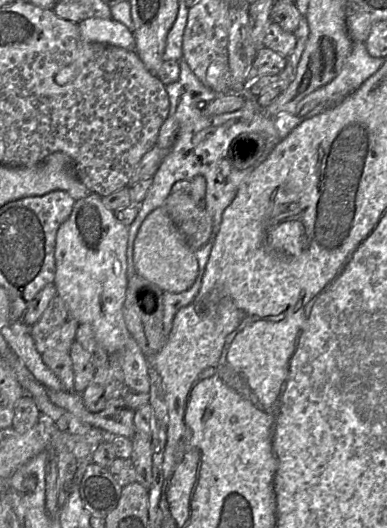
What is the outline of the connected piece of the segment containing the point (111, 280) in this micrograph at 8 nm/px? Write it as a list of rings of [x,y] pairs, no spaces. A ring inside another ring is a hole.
[[[91,192],[87,197],[76,200],[69,218],[60,225],[56,235],[54,284],[56,292],[67,309],[79,323],[89,324],[96,340],[109,355],[117,355],[127,388],[148,393],[150,389],[150,362],[143,354],[134,337],[126,327],[123,305],[127,289],[127,244],[129,228],[119,222],[114,212],[104,206],[101,196]]]

